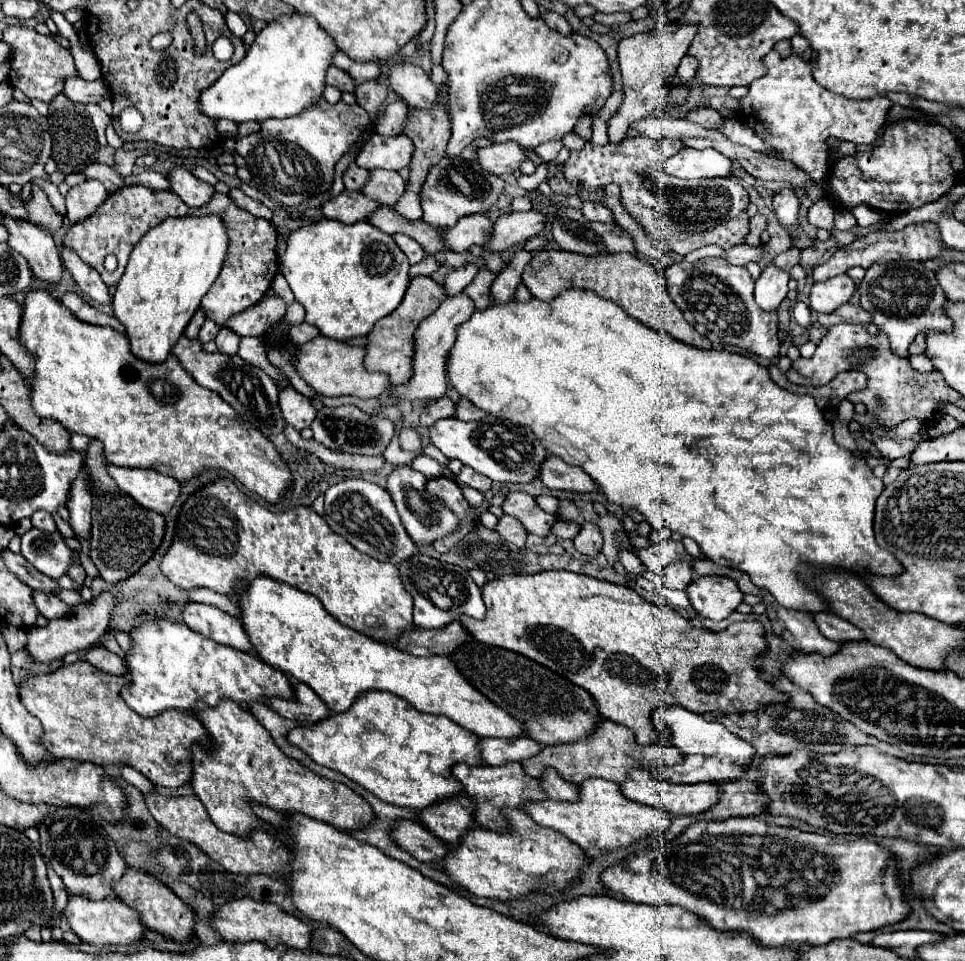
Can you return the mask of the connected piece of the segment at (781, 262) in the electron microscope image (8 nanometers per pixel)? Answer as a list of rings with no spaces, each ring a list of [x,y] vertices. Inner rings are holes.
[[[791,247],[788,251],[779,254],[775,259],[775,265],[786,272],[799,263],[800,249],[797,247]]]

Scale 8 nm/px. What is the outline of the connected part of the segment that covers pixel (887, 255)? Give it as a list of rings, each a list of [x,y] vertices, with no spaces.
[[[930,223],[924,225],[910,225],[904,227],[902,231],[876,231],[876,233],[868,233],[866,237],[856,239],[854,243],[846,245],[846,247],[838,247],[834,251],[834,255],[824,263],[812,269],[812,281],[826,281],[830,277],[836,277],[840,273],[846,273],[846,269],[860,265],[864,269],[868,269],[874,263],[892,263],[892,261],[922,261],[922,259],[930,259],[930,257],[939,257],[943,249],[942,241],[938,229]]]

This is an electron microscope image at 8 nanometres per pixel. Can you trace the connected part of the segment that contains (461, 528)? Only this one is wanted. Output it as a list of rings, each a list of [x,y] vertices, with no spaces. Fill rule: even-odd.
[[[446,477],[430,479],[426,483],[426,491],[428,491],[428,495],[438,497],[460,521],[460,525],[458,525],[458,529],[454,533],[450,533],[446,537],[440,537],[436,541],[436,545],[434,545],[440,553],[446,553],[456,541],[460,541],[476,525],[476,521],[472,519],[472,507],[468,505],[464,495],[460,493],[460,487],[452,479],[446,479]]]

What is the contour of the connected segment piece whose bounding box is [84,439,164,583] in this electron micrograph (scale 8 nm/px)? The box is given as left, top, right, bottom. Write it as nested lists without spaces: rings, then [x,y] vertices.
[[[92,439],[88,449],[84,451],[84,469],[88,469],[86,473],[92,479],[92,497],[94,497],[94,511],[92,511],[92,561],[100,573],[100,577],[108,583],[116,583],[124,577],[130,577],[132,573],[136,573],[136,569],[140,569],[140,565],[144,565],[144,561],[148,561],[148,557],[152,557],[152,551],[160,545],[160,539],[164,535],[164,517],[160,513],[148,511],[148,509],[136,509],[136,501],[132,501],[132,497],[128,497],[126,493],[122,493],[116,483],[112,481],[112,477],[108,477],[106,469],[106,459],[102,455],[102,445],[100,441]]]

